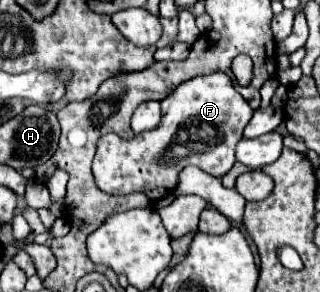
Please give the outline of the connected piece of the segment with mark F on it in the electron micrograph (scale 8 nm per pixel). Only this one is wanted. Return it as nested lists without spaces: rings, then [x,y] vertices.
[[[214,71],[184,81],[162,99],[162,121],[158,129],[136,135],[130,141],[118,139],[114,133],[102,135],[92,165],[96,185],[104,193],[114,195],[142,191],[156,201],[176,189],[178,175],[186,165],[196,165],[210,175],[222,177],[236,162],[234,149],[250,119],[252,107],[232,87],[226,73]]]

